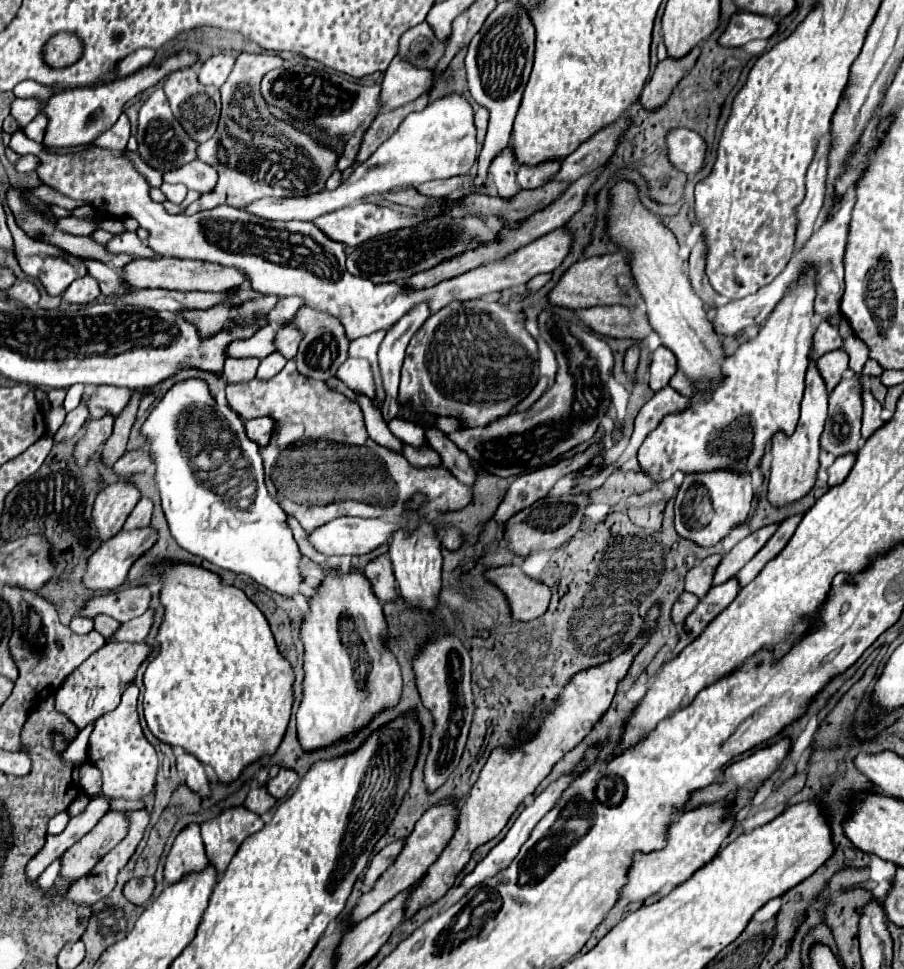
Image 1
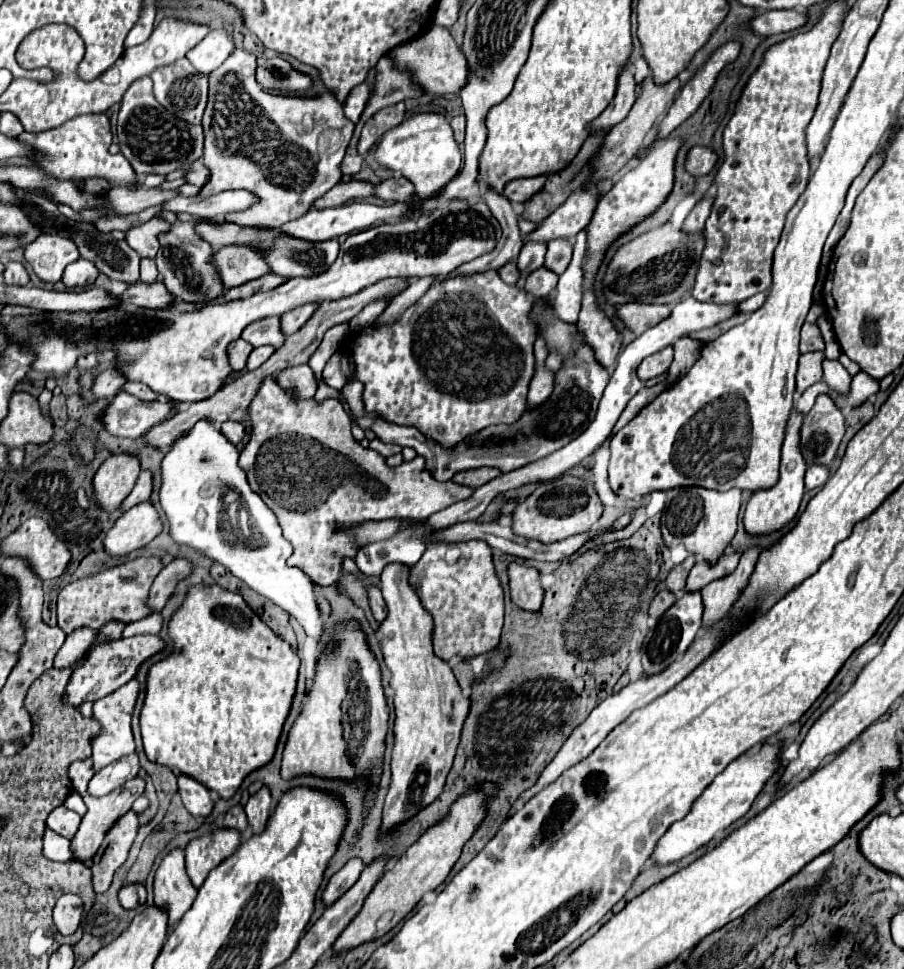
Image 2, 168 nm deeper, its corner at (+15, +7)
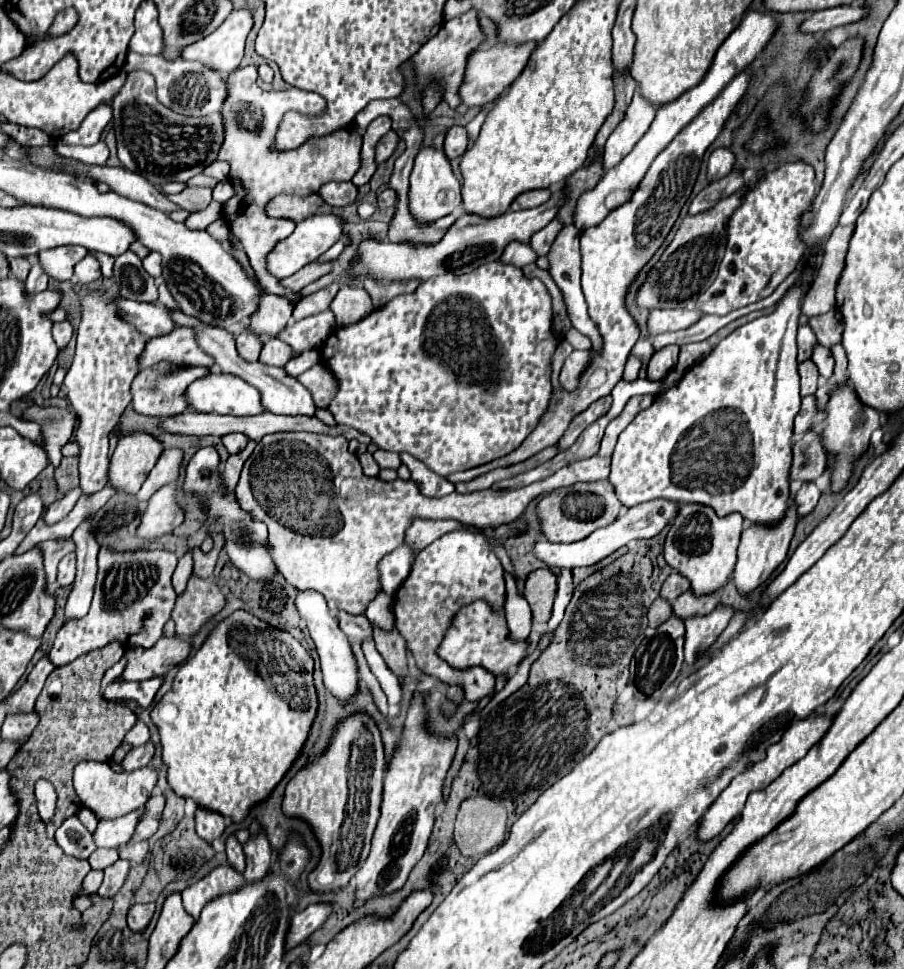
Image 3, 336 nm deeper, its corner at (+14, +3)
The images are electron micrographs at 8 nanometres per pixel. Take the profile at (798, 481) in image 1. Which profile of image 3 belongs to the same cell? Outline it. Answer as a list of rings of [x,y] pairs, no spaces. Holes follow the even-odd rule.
[[[790,501],[790,509],[786,511],[786,517],[780,523],[776,523],[774,527],[750,525],[742,533],[742,543],[738,547],[738,563],[736,563],[734,577],[732,577],[736,589],[742,597],[748,597],[756,587],[760,587],[764,581],[768,581],[768,577],[776,571],[776,567],[786,559],[790,539],[794,535],[794,527],[796,527],[796,507]]]

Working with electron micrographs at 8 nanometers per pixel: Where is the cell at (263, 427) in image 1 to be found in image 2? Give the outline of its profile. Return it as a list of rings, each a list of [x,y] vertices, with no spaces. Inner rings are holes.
[[[225,421],[221,425],[221,433],[235,445],[239,445],[245,437],[245,425],[243,423],[237,423],[237,421]]]

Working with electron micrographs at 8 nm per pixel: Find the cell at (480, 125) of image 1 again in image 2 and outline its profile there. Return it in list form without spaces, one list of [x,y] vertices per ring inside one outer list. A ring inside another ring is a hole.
[[[461,113],[461,115],[455,115],[453,119],[451,119],[451,127],[453,127],[453,131],[455,131],[455,137],[457,137],[457,141],[459,141],[459,145],[463,143],[463,137],[465,137],[465,115]]]

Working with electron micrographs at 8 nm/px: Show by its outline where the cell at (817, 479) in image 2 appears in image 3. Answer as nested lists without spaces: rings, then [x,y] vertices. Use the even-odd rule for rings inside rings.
[[[802,483],[800,491],[794,495],[794,505],[796,505],[796,511],[798,515],[808,515],[816,503],[818,503],[818,497],[820,497],[820,491],[814,483]]]

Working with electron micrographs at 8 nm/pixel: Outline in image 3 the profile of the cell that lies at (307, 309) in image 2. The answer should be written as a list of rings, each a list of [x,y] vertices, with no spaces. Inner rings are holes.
[[[332,283],[332,285],[316,291],[316,293],[306,295],[306,297],[302,299],[302,303],[298,303],[298,307],[294,309],[292,321],[300,321],[300,319],[304,319],[304,317],[310,317],[310,315],[316,315],[316,313],[328,309],[330,299],[334,299],[334,295],[338,293],[338,289],[340,289],[340,285],[338,285],[338,283]]]

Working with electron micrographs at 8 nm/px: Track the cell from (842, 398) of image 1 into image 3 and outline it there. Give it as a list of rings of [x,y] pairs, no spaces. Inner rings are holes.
[[[816,431],[804,433],[794,445],[794,461],[790,479],[794,481],[816,481],[826,469],[826,451],[822,451],[822,439]]]

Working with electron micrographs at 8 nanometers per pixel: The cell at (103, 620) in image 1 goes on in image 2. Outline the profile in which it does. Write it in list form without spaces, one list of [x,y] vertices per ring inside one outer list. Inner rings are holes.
[[[110,621],[99,629],[100,633],[110,636],[111,640],[120,639],[123,633],[125,623],[119,621]]]

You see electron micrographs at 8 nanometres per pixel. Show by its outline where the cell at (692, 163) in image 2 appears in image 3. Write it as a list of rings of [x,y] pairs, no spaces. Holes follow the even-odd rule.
[[[716,149],[708,161],[708,177],[718,181],[726,177],[734,167],[734,153],[730,149]]]

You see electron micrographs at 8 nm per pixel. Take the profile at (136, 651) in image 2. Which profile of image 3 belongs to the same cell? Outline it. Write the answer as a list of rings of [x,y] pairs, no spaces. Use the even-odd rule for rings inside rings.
[[[162,637],[152,649],[130,647],[126,649],[128,665],[120,679],[124,681],[144,681],[158,675],[166,675],[172,667],[178,667],[188,659],[192,643],[180,637]]]

